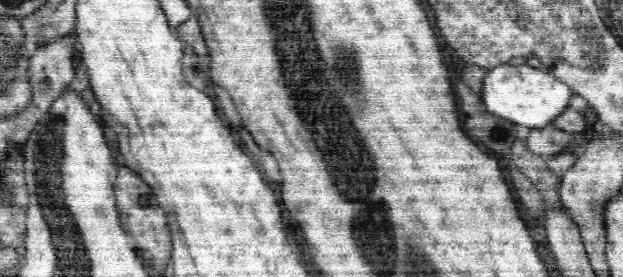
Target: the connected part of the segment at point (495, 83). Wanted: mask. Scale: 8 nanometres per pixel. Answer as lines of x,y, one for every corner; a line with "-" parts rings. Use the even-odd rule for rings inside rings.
502,64
489,68
482,85
482,99
487,111
496,113
496,115
509,119
514,123
526,125
531,129
546,127
546,125
550,124
555,117
558,117
568,107
568,100
572,97
572,94
574,94
573,89
560,81
550,71
528,65
514,67
513,65

